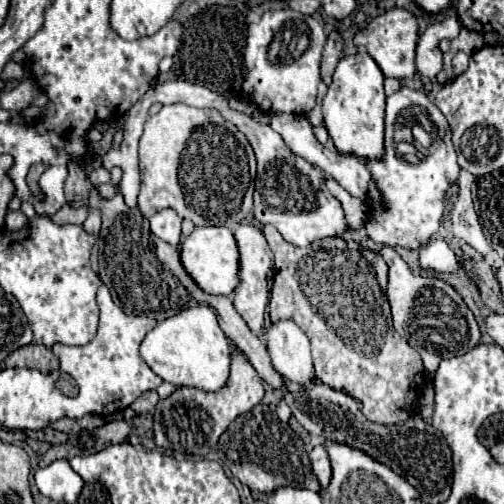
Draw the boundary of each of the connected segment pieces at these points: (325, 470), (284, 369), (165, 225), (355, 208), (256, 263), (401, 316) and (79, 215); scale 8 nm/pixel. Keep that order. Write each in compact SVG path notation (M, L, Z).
M315 446L315 448L311 450L309 458L311 458L313 472L315 472L315 476L319 478L321 486L327 488L329 482L331 482L331 474L333 474L333 472L331 472L331 462L329 462L329 454L327 454L325 446Z
M289 318L275 320L265 330L265 344L273 368L291 382L313 380L307 334Z
M165 208L159 210L155 216L149 218L151 222L151 232L159 236L161 240L169 242L171 246L179 246L179 236L181 236L181 218L177 216L175 210Z
M327 178L327 188L329 192L341 202L341 208L345 212L345 222L349 230L359 230L366 222L369 216L369 210L363 202L359 202L359 198L347 194L347 190L343 190L333 178Z
M239 224L233 230L233 236L239 246L239 284L235 286L231 300L235 304L235 310L241 314L241 318L247 322L251 332L259 336L263 332L263 316L265 316L265 306L269 302L269 284L267 284L267 274L273 270L273 254L271 248L267 246L265 236L261 230L253 224Z
M381 246L379 254L389 266L387 300L391 304L393 326L419 352L425 372L433 376L445 356L451 358L455 354L465 354L479 342L479 326L461 296L447 282L435 276L415 276L393 246Z
M65 204L55 216L53 216L53 222L71 222L71 224L83 224L87 218L87 204L81 204L81 206L73 206L73 204Z

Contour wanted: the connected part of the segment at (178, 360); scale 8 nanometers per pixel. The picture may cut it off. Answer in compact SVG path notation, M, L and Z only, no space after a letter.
M209 306L183 310L159 322L141 342L141 356L157 376L175 386L193 386L203 392L217 392L229 382L231 346Z

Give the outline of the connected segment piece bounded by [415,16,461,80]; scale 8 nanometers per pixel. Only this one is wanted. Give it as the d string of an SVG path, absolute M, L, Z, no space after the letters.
M445 18L443 22L427 26L425 32L421 32L417 40L417 50L415 50L415 64L417 72L425 78L435 78L437 72L443 68L443 54L439 50L439 42L445 38L455 38L461 32L459 20Z

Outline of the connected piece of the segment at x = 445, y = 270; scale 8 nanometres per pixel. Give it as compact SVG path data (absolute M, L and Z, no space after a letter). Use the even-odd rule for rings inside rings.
M431 238L423 248L419 248L417 262L421 270L431 270L433 274L457 274L461 262L457 254L443 238Z

